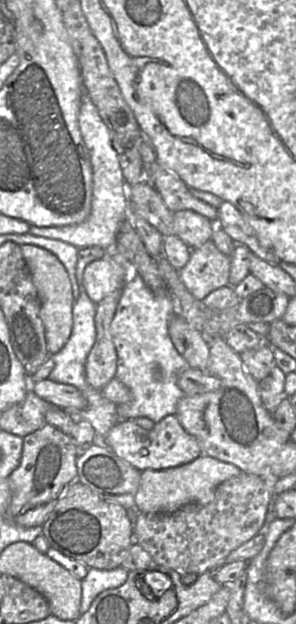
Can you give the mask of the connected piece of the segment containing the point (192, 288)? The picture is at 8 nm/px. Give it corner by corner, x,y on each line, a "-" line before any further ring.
210,240
199,248
191,249
189,261
178,273
187,290
202,301
212,291
229,286
230,257
219,251

